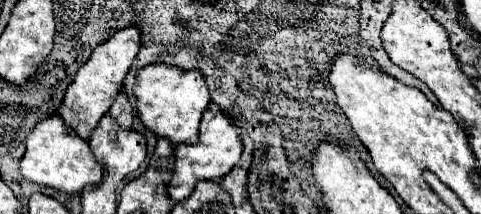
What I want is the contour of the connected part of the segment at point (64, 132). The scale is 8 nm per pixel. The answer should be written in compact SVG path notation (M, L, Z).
M57 114L39 122L27 138L27 150L21 158L19 172L35 184L43 184L65 194L79 194L85 186L97 184L101 180L101 166L93 158L89 144L65 128Z

